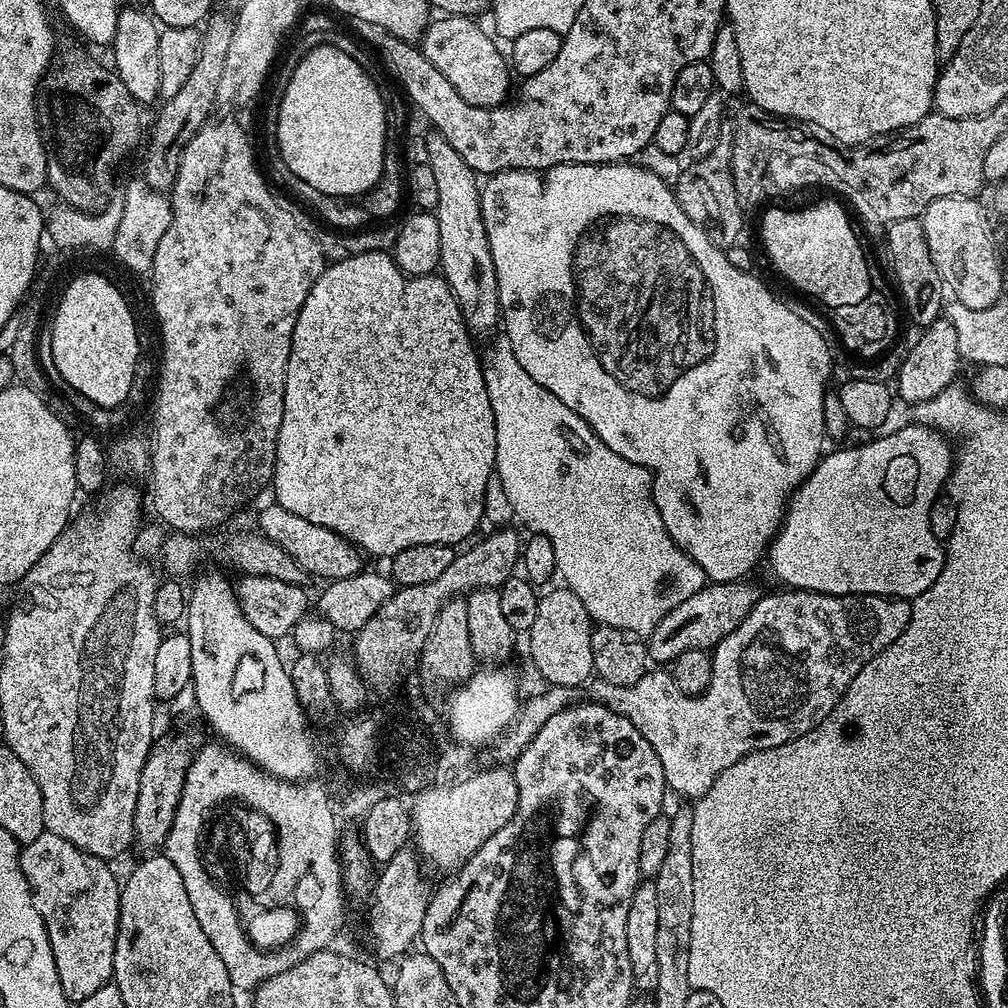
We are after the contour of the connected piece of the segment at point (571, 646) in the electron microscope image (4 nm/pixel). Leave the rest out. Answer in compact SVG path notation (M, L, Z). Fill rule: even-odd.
M566 586L559 587L540 596L534 626L530 626L526 634L528 652L532 655L532 664L536 667L537 674L545 680L545 685L579 689L587 685L594 676L590 650L594 621L586 606L582 606L578 594L574 594Z

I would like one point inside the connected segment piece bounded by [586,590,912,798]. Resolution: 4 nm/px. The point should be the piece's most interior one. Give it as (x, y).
(780, 672)

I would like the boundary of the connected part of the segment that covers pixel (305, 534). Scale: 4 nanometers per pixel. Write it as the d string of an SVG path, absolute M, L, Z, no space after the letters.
M269 502L260 512L259 531L271 544L277 544L298 562L301 573L321 576L324 582L338 582L342 578L350 578L362 570L362 553L355 544L342 538L334 530L326 530L326 526L317 526L298 514L290 514L282 505Z

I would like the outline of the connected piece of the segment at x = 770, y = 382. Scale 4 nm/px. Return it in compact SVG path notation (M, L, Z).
M613 162L611 164L563 164L547 168L545 172L523 172L520 168L509 168L506 172L493 172L487 177L488 181L483 181L480 193L480 209L484 215L484 229L488 235L488 245L492 251L492 261L496 271L496 289L500 295L500 310L502 313L502 332L507 336L510 346L514 350L514 358L518 358L518 363L538 386L546 386L558 402L566 402L578 418L582 418L614 450L614 454L622 454L632 464L640 464L654 473L652 477L652 497L662 514L662 522L674 538L674 542L681 548L687 556L691 556L692 561L699 566L709 581L718 584L731 584L739 581L756 563L761 563L762 557L767 553L768 545L772 543L773 536L780 531L781 524L784 523L784 513L787 509L792 493L803 484L804 479L816 469L822 453L825 451L826 437L824 434L824 394L829 387L828 379L832 376L832 352L828 349L828 344L824 341L824 336L808 320L803 320L792 308L787 308L762 281L752 272L736 270L727 261L725 249L719 244L715 244L708 237L707 232L694 223L682 210L682 206L676 200L675 191L660 176L655 176L648 168L639 168L636 162Z

